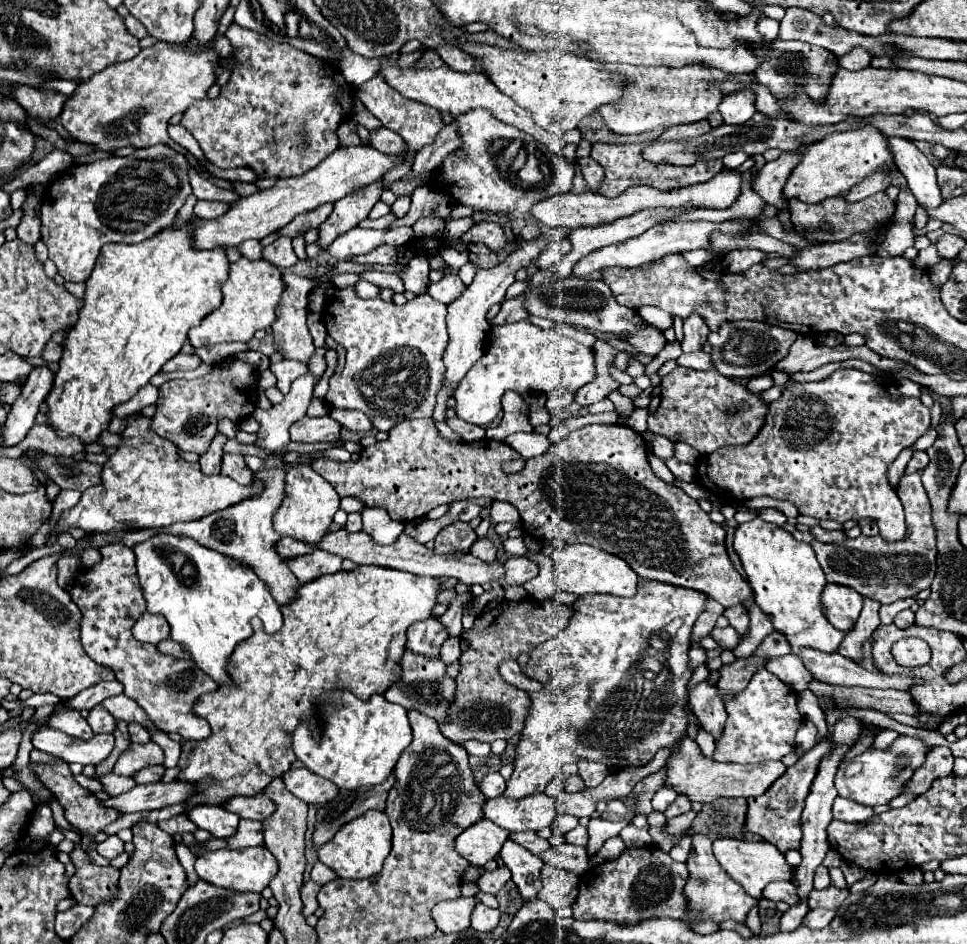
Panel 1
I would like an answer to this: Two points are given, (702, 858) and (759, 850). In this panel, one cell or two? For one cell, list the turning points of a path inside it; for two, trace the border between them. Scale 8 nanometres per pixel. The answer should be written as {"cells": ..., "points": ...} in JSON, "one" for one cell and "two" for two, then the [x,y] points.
{"cells":"two","points":[[712,842],[713,855],[719,862],[719,865],[725,870],[725,873],[728,873],[737,883],[740,883],[747,895],[759,900]]}

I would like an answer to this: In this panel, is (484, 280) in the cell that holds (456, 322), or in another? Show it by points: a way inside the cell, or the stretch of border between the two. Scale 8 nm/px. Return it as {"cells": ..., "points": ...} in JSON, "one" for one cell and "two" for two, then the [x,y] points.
{"cells":"one","points":[[476,306]]}

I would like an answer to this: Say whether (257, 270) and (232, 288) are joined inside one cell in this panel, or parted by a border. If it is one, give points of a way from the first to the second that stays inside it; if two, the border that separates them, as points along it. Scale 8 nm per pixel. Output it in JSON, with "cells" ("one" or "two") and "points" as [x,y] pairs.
{"cells":"one","points":[[240,295]]}

